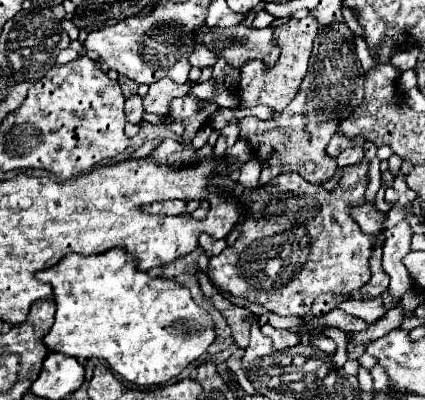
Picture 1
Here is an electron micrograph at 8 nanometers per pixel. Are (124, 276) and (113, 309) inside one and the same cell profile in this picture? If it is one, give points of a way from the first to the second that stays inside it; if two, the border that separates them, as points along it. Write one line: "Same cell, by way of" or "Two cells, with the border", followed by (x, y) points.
Same cell, by way of (117, 289), (115, 307)

